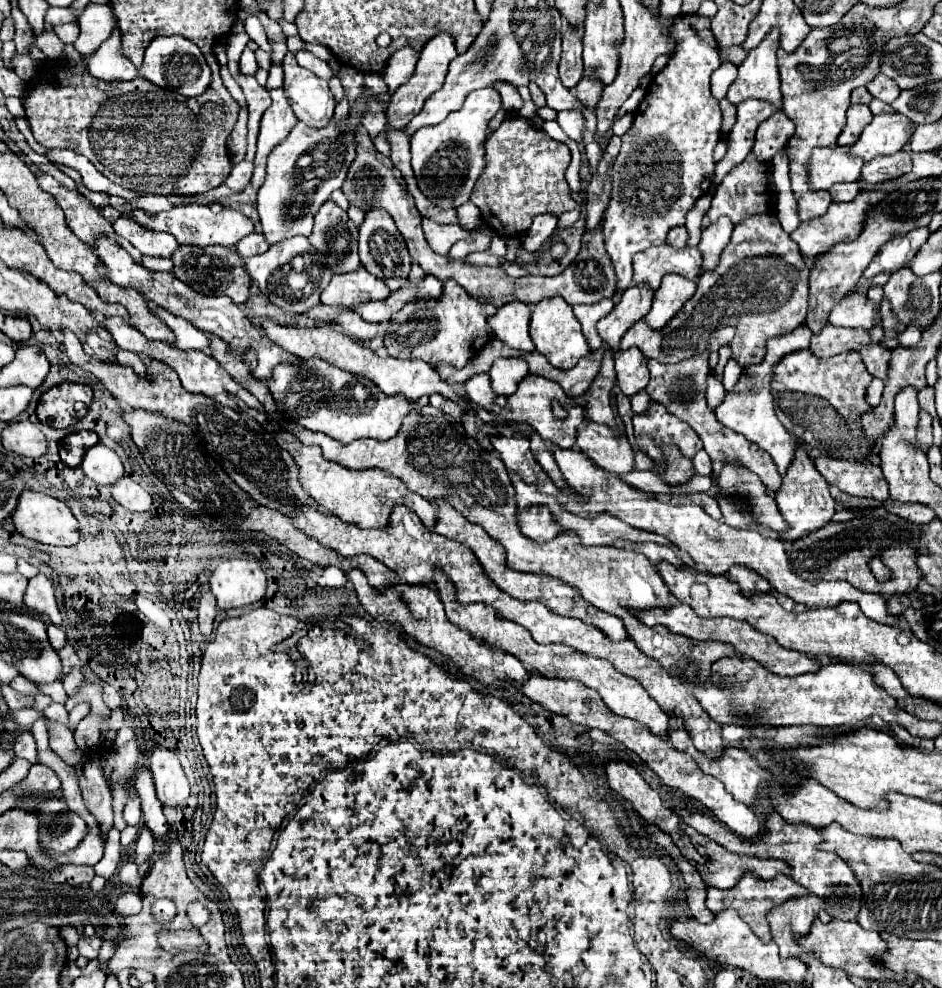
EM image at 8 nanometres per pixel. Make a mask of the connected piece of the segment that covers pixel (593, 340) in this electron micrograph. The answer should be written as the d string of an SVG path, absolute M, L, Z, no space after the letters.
M605 298L597 304L575 304L572 306L577 320L579 320L581 326L583 326L583 336L587 338L587 344L591 350L597 350L601 346L601 338L595 330L595 324L613 310L613 300L611 298Z

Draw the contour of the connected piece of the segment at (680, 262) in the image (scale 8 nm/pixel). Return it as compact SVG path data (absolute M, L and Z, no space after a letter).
M667 244L643 250L633 256L633 284L647 284L657 290L665 274L679 274L695 280L701 270L701 254L697 248L671 248Z

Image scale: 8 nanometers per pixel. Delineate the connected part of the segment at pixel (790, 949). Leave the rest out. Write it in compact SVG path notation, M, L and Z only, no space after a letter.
M805 894L803 898L791 898L789 902L785 902L785 906L775 906L769 916L767 922L771 926L771 936L773 942L779 946L781 956L799 956L803 960L807 960L807 952L803 946L799 946L793 938L793 934L807 934L807 930L811 928L811 922L817 918L819 910L821 910L821 900L815 896Z

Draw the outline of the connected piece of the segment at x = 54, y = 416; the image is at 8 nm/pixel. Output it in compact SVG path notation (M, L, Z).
M63 382L49 388L37 404L37 416L41 422L51 422L57 428L69 428L75 422L75 402L89 406L93 400L91 386Z

